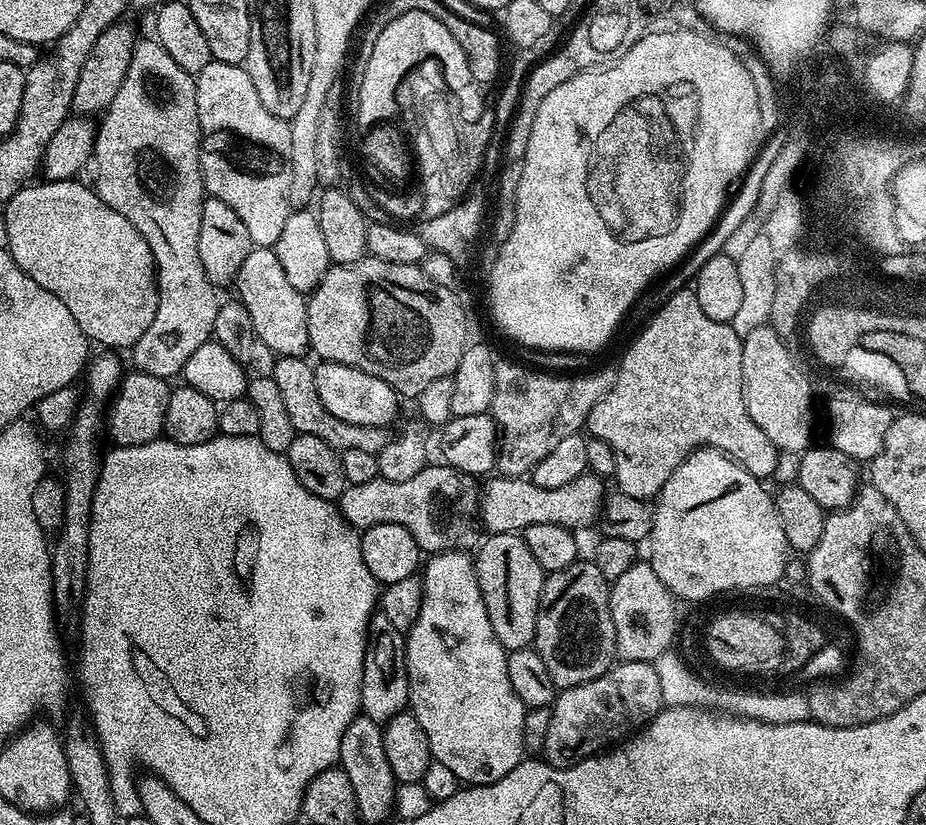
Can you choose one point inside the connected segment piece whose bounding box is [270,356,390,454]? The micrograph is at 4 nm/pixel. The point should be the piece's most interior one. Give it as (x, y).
(295, 378)

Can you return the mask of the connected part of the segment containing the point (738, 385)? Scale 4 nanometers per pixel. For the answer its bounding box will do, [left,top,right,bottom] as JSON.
[587,286,780,500]

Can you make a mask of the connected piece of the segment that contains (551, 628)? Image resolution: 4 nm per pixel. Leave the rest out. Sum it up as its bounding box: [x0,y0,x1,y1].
[534,559,618,690]

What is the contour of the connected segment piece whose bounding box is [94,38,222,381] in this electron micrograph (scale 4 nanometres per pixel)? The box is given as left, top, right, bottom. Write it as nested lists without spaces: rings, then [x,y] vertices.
[[[155,38],[141,39],[132,55],[130,70],[126,70],[126,78],[122,78],[122,87],[118,89],[114,102],[110,102],[108,111],[103,113],[101,120],[104,121],[99,121],[96,130],[96,150],[94,153],[96,184],[94,183],[94,191],[102,198],[102,202],[106,202],[106,206],[118,210],[118,214],[125,216],[138,230],[138,234],[142,234],[142,238],[146,238],[156,263],[156,286],[160,290],[158,310],[154,314],[154,322],[150,322],[150,327],[146,329],[146,334],[142,334],[142,338],[138,338],[138,342],[132,345],[130,355],[132,355],[133,362],[136,363],[133,364],[135,371],[154,374],[158,378],[171,381],[173,379],[172,376],[179,377],[183,373],[186,362],[192,357],[194,350],[198,350],[198,346],[202,346],[208,340],[213,339],[214,317],[218,314],[222,303],[221,293],[216,285],[210,282],[210,278],[206,278],[206,274],[202,270],[202,258],[198,258],[198,226],[202,226],[202,206],[206,199],[206,193],[202,170],[200,169],[201,134],[200,123],[198,122],[196,82],[193,73],[182,70],[182,66],[178,66],[178,62],[174,62],[174,58],[170,58],[170,54],[166,54],[166,50],[162,50],[162,46]]]

